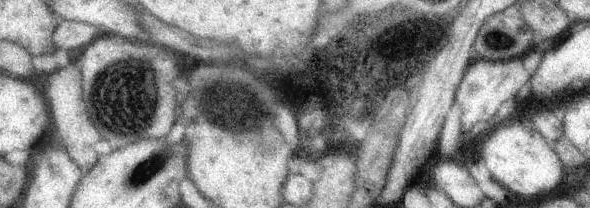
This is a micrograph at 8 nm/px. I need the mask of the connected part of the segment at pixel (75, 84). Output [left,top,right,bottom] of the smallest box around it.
[45,64,105,172]

